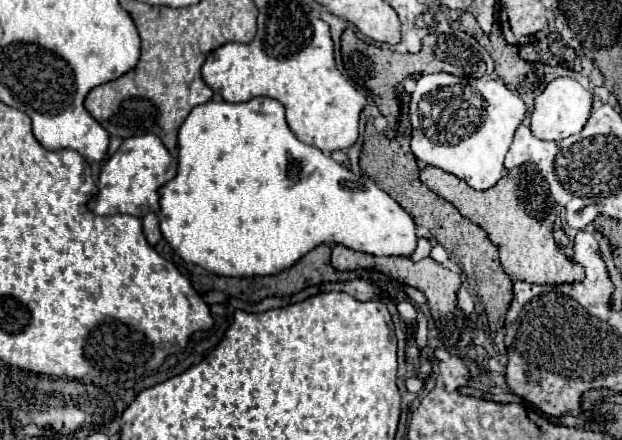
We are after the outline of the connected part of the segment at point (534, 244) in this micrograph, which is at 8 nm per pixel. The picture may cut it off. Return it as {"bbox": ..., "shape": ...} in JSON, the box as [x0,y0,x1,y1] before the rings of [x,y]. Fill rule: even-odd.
{"bbox":[420,162,584,284],"shape":[[[528,162],[506,170],[490,190],[474,190],[454,174],[436,166],[426,166],[420,170],[420,180],[432,192],[454,204],[464,218],[472,220],[488,234],[500,252],[504,272],[512,280],[524,280],[530,284],[570,284],[584,278],[584,268],[566,258],[554,242],[552,226],[556,218],[556,202],[550,196],[546,180],[534,164]]]}

